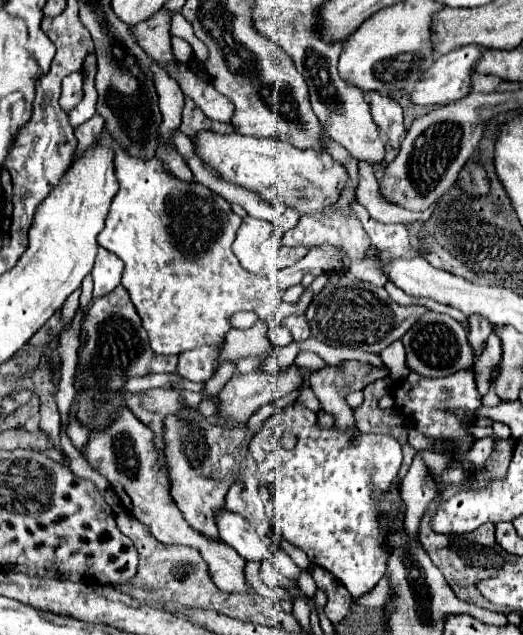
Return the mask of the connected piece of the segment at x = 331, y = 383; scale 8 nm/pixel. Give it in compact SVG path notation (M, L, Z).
M353 360L344 361L344 364L338 364L336 366L326 366L326 368L318 370L318 372L312 372L310 378L308 378L308 382L310 382L312 392L320 400L322 410L334 416L334 426L340 428L340 430L352 432L352 430L356 430L356 426L354 426L356 422L354 422L354 412L352 410L346 410L346 394L348 392L354 392L354 390L362 390L370 382L374 382L378 378L384 378L384 376L386 376L386 370L384 368L368 366L366 363Z

